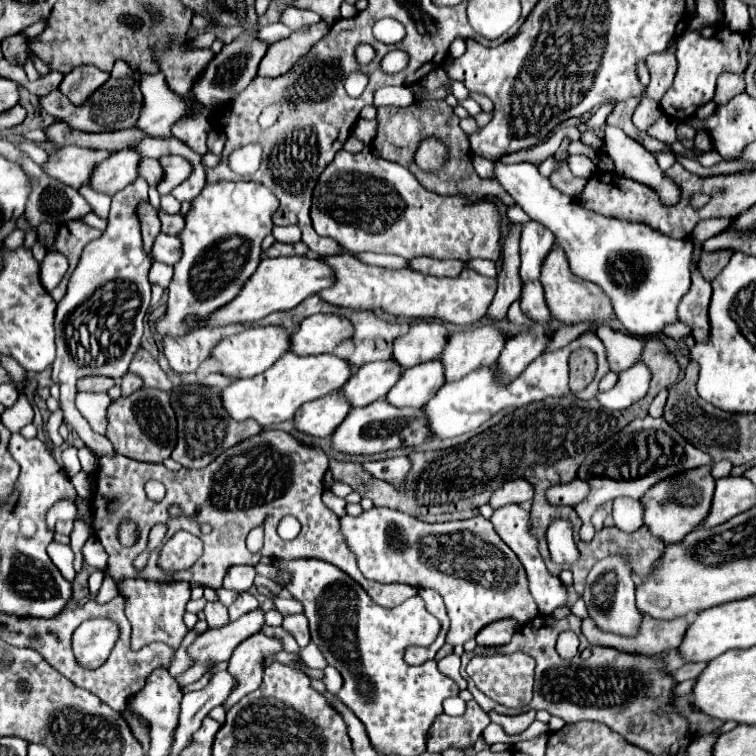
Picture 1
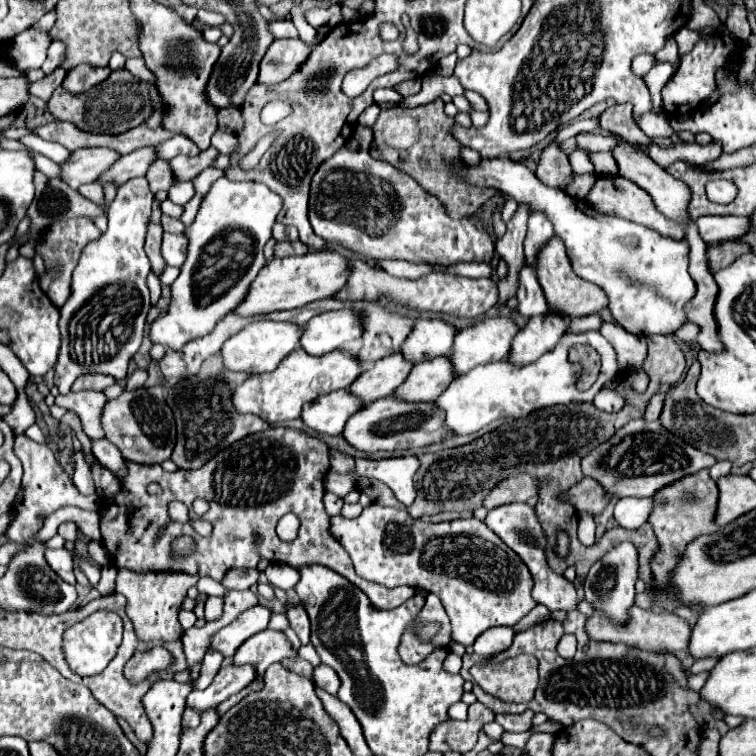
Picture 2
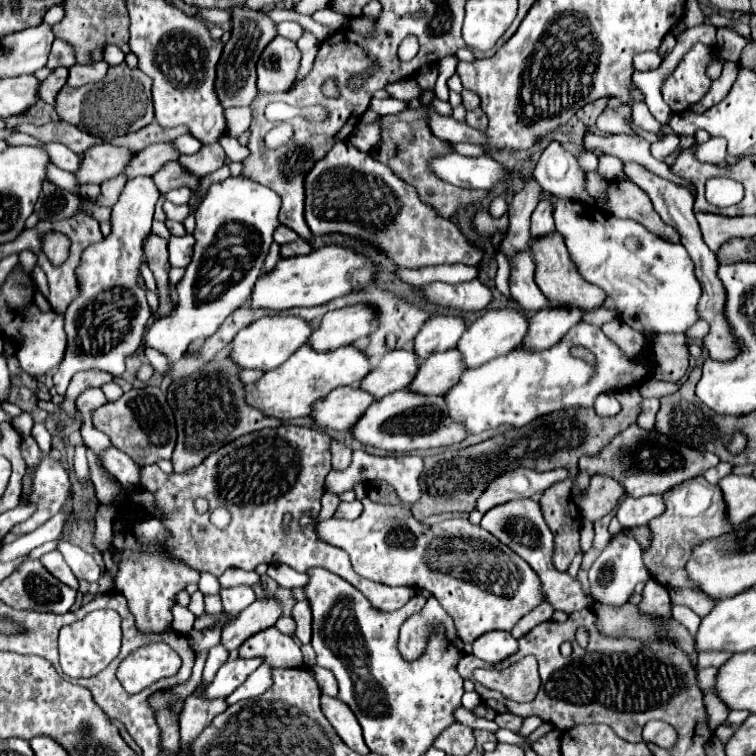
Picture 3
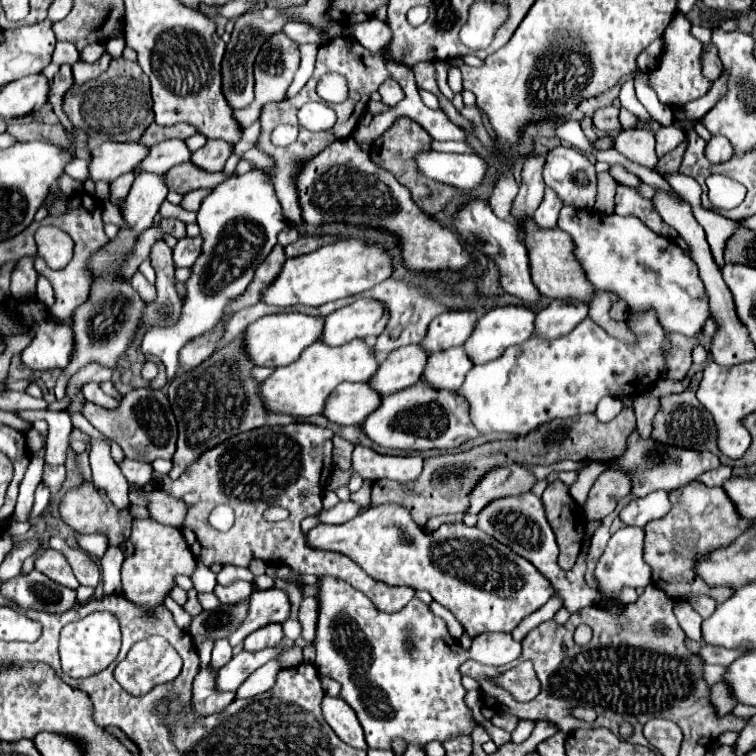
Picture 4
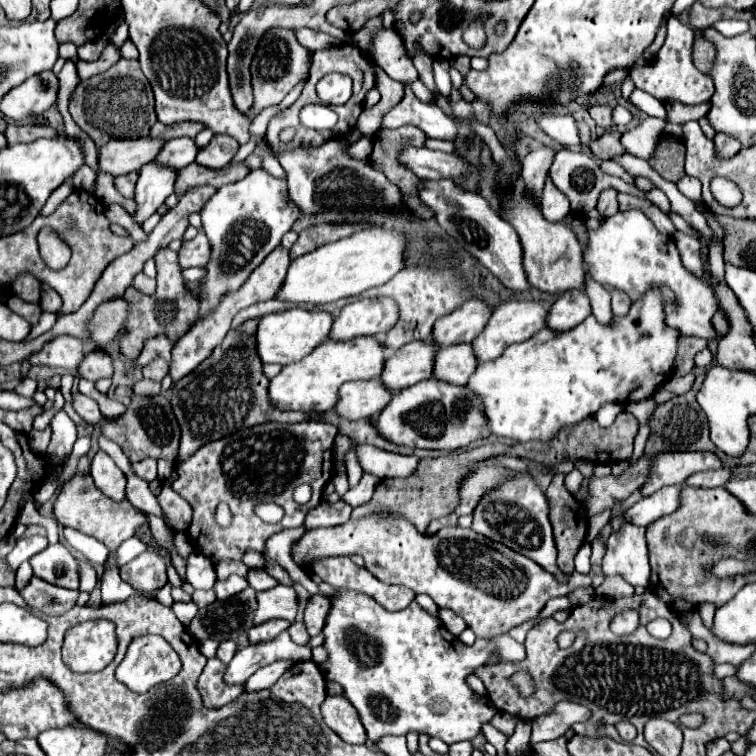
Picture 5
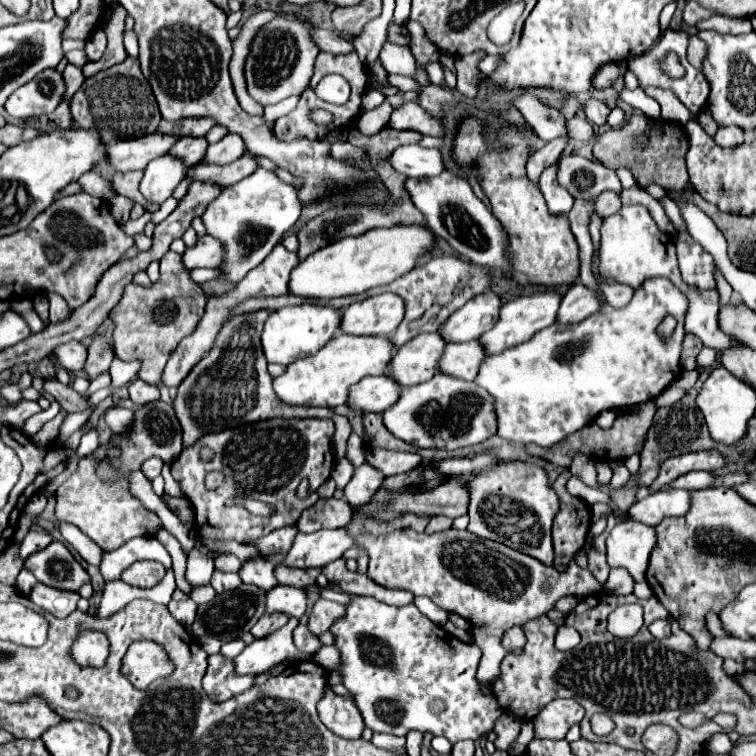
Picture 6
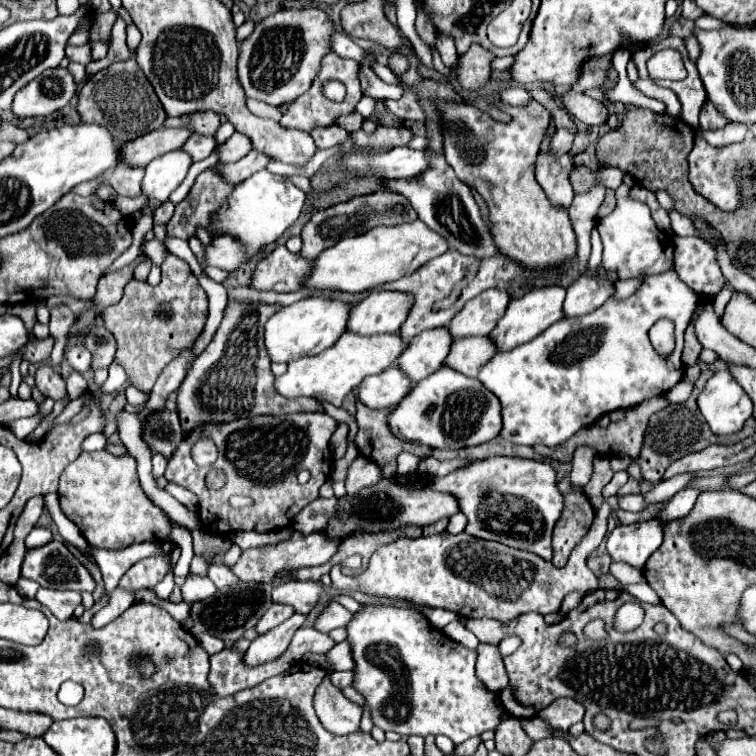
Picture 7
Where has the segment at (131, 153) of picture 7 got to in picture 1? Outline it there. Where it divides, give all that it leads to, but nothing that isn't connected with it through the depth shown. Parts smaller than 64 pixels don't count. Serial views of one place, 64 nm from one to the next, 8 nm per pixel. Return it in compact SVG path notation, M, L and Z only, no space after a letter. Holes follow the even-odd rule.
M68 146L68 148L60 148L56 154L48 156L48 164L44 166L44 170L68 186L80 188L82 184L90 182L94 168L108 156L110 156L108 150L90 150L90 148Z

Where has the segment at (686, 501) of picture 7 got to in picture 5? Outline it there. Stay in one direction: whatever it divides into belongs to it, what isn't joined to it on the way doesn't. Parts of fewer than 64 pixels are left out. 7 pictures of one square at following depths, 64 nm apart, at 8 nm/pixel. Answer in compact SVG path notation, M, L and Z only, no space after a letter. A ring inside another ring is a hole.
M666 486L658 492L654 492L652 496L642 498L632 508L628 508L624 518L632 524L636 522L638 526L648 526L648 524L656 522L658 518L678 510L678 504L680 504L680 488L678 486Z

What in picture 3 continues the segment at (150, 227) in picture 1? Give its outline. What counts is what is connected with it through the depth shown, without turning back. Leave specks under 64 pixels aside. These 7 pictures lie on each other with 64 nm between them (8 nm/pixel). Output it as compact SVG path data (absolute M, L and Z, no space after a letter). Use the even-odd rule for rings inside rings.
M150 234L144 246L144 254L148 260L150 270L154 272L156 284L158 284L158 310L154 312L156 318L164 318L170 316L174 312L174 304L170 302L170 288L168 288L168 270L170 270L170 262L168 262L168 242L164 238L158 238L156 234Z

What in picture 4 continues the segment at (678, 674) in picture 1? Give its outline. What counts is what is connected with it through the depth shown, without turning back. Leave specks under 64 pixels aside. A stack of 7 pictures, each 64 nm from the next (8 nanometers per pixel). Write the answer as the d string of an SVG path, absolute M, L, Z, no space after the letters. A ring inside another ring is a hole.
M706 645L702 648L700 656L704 658L706 664L722 664L722 666L730 666L736 658L740 658L746 650L730 650L724 646Z

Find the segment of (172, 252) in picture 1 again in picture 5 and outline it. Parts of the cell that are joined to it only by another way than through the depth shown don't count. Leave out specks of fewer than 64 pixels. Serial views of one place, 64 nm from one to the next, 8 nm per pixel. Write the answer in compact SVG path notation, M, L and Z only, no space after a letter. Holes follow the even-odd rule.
M200 230L194 240L182 244L182 250L180 250L180 266L182 268L204 266L204 264L208 264L210 254L212 254L212 246L210 246L206 234Z

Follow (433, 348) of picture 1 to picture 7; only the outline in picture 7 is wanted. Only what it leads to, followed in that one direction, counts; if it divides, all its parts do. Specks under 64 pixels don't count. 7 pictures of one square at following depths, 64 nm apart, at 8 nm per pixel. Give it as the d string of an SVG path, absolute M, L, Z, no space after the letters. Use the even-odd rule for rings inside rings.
M498 288L484 290L480 296L468 300L468 304L450 322L450 332L454 338L466 336L486 336L504 316L510 302L510 294Z

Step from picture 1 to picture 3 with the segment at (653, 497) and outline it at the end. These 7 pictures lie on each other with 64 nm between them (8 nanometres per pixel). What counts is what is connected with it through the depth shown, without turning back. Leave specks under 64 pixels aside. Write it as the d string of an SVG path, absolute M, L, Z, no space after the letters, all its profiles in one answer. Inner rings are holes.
M698 476L696 480L688 480L668 490L668 494L664 494L664 502L666 512L648 524L652 542L642 554L644 564L648 566L652 578L666 588L696 588L686 572L686 562L692 554L692 548L704 540L712 540L734 530L734 524L730 524L726 518L726 502L722 498L722 490L720 486L708 484L704 476Z

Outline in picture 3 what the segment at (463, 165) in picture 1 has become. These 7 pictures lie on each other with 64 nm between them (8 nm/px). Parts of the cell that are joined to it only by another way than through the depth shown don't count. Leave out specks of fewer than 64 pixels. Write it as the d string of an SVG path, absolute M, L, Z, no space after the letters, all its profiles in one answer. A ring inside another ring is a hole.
M404 110L404 112L398 112L394 116L384 116L382 118L382 138L380 142L370 150L370 154L374 156L374 160L380 160L384 164L390 166L390 170L400 176L400 180L406 180L410 186L416 188L420 200L424 204L428 204L430 208L434 208L440 216L444 218L450 218L454 216L454 212L460 208L460 206L470 206L470 204L476 204L480 202L482 198L486 198L486 190L464 190L464 188L456 188L452 184L444 184L440 178L432 176L428 172L428 160L432 156L442 156L444 152L450 152L448 148L448 142L442 142L442 140L436 140L424 120L426 112L420 110L420 112L410 112L410 110Z

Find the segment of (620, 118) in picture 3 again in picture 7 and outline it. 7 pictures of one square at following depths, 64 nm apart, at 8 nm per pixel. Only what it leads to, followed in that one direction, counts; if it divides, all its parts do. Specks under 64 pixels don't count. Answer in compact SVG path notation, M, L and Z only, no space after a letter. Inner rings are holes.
M582 82L574 84L570 88L570 92L566 92L562 96L562 102L568 108L568 112L572 114L572 118L576 122L582 122L584 126L600 126L608 118L606 106L584 94L584 84Z

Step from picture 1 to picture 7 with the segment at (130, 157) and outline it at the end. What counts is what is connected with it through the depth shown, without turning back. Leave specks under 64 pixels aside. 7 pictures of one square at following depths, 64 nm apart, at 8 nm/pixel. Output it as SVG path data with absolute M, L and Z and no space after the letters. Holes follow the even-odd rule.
M192 134L192 136L188 138L188 142L184 144L184 150L192 156L192 160L194 160L194 162L198 162L198 160L208 158L208 156L214 152L214 148L216 148L216 146L218 146L218 142L216 142L216 138L214 138L214 136Z

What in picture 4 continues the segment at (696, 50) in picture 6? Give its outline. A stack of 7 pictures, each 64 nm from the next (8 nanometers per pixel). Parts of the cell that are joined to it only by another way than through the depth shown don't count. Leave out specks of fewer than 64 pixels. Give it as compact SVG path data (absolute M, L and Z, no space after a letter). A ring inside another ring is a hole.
M702 44L700 62L702 62L702 74L708 80L718 80L720 78L720 58L718 58L718 52L712 44Z

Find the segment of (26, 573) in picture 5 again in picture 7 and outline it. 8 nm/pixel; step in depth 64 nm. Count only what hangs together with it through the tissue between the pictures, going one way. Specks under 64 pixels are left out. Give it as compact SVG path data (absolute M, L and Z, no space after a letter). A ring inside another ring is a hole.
M20 576L15 587L21 596L28 599L34 599L38 589L40 588L40 585L32 580L28 580Z

